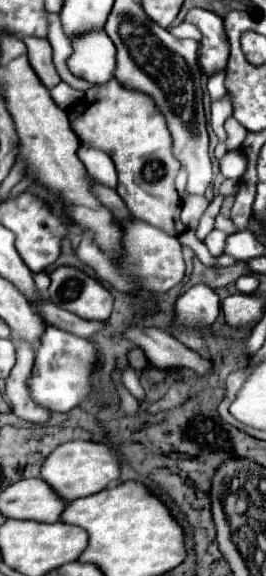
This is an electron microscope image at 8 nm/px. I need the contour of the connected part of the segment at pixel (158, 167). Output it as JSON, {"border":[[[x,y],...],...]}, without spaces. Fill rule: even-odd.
{"border":[[[111,78],[107,84],[87,92],[83,102],[69,112],[69,122],[81,144],[99,148],[111,156],[119,178],[115,190],[133,218],[145,220],[171,236],[179,236],[185,230],[179,220],[181,198],[175,190],[179,160],[173,156],[171,132],[165,124],[165,116],[161,116],[161,110],[145,96],[145,92],[121,88],[117,78]]]}

